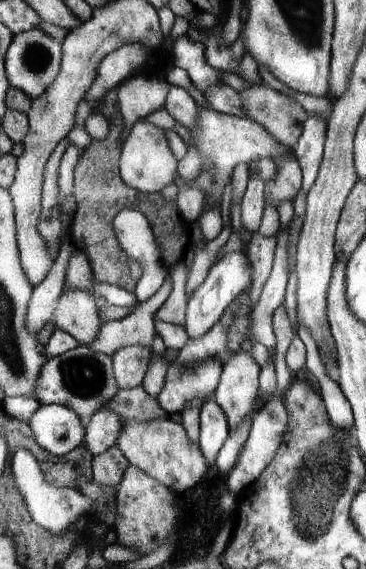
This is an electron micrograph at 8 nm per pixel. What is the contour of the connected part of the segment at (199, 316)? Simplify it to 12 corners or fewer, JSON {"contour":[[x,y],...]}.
{"contour":[[225,254],[187,298],[188,338],[205,336],[251,282],[248,256]]}

